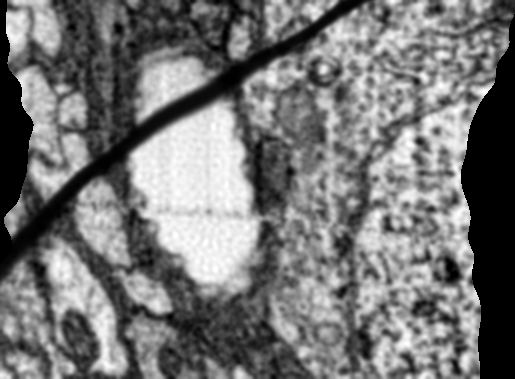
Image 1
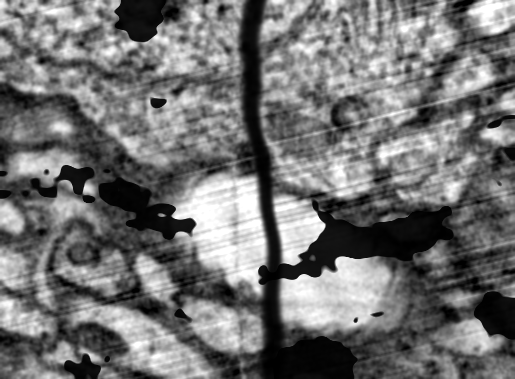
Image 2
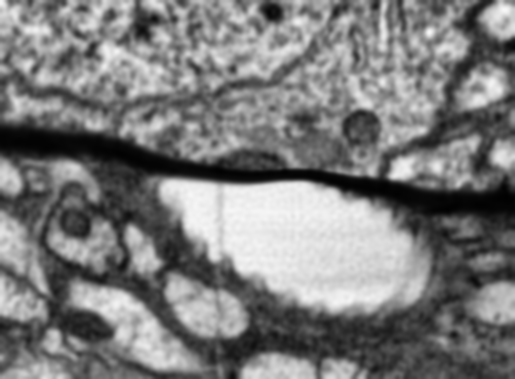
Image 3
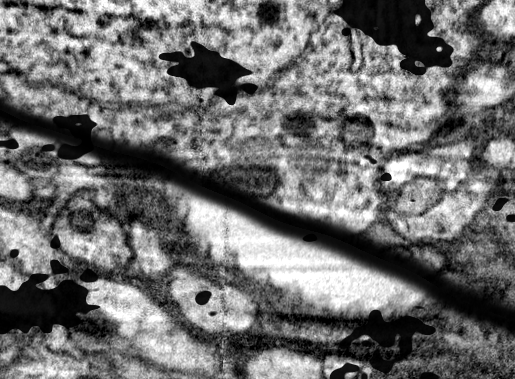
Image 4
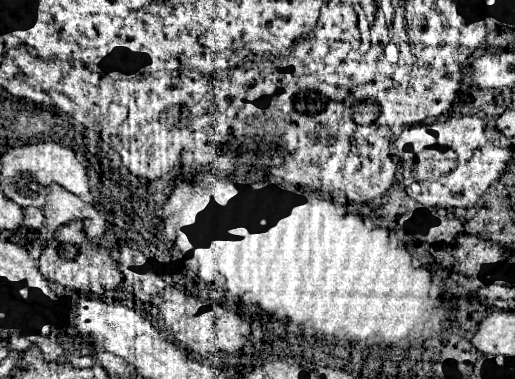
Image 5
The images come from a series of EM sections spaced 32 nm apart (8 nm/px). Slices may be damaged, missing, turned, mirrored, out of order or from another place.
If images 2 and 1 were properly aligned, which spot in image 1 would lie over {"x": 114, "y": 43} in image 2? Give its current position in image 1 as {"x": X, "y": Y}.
{"x": 388, "y": 357}

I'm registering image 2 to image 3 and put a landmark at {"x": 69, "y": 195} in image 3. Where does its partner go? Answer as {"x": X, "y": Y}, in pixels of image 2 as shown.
{"x": 76, "y": 230}

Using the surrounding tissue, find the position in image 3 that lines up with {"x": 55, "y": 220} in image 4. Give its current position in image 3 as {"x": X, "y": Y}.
{"x": 48, "y": 220}

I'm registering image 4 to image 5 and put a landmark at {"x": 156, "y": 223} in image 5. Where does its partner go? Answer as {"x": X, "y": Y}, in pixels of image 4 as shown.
{"x": 169, "y": 193}

